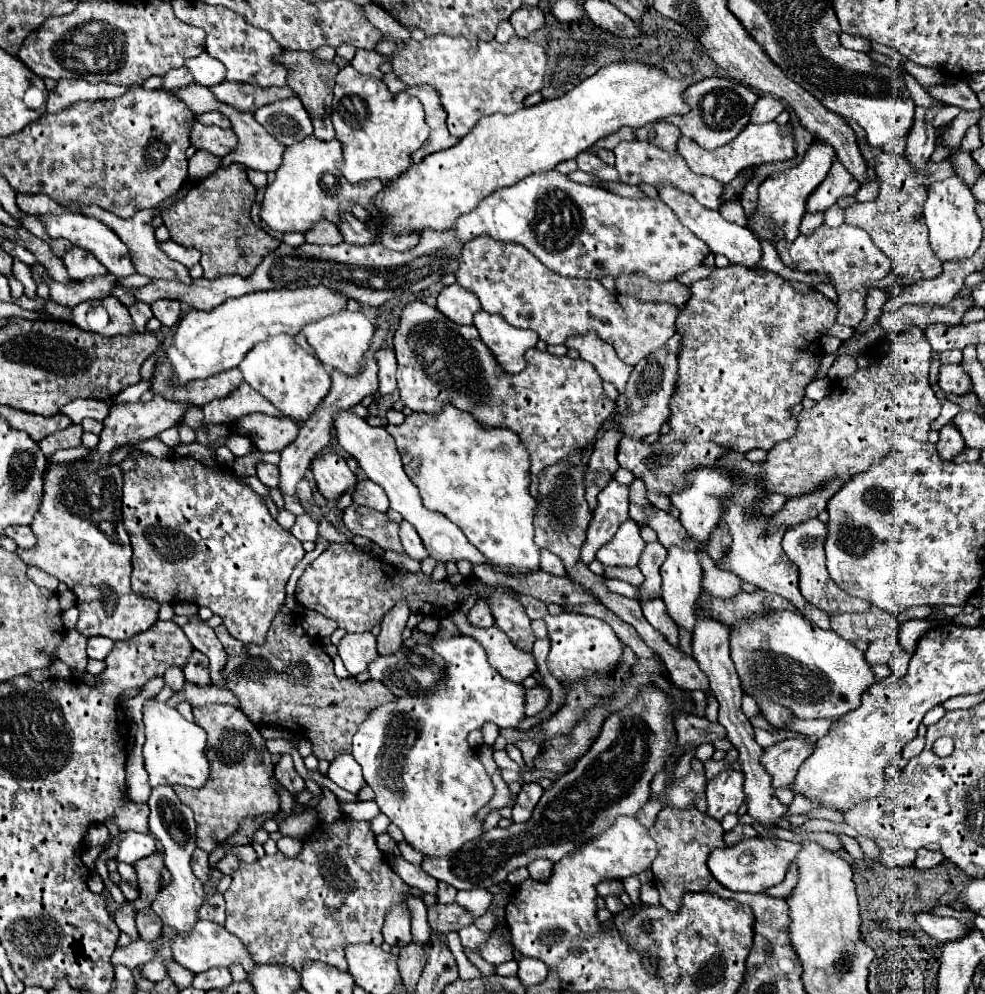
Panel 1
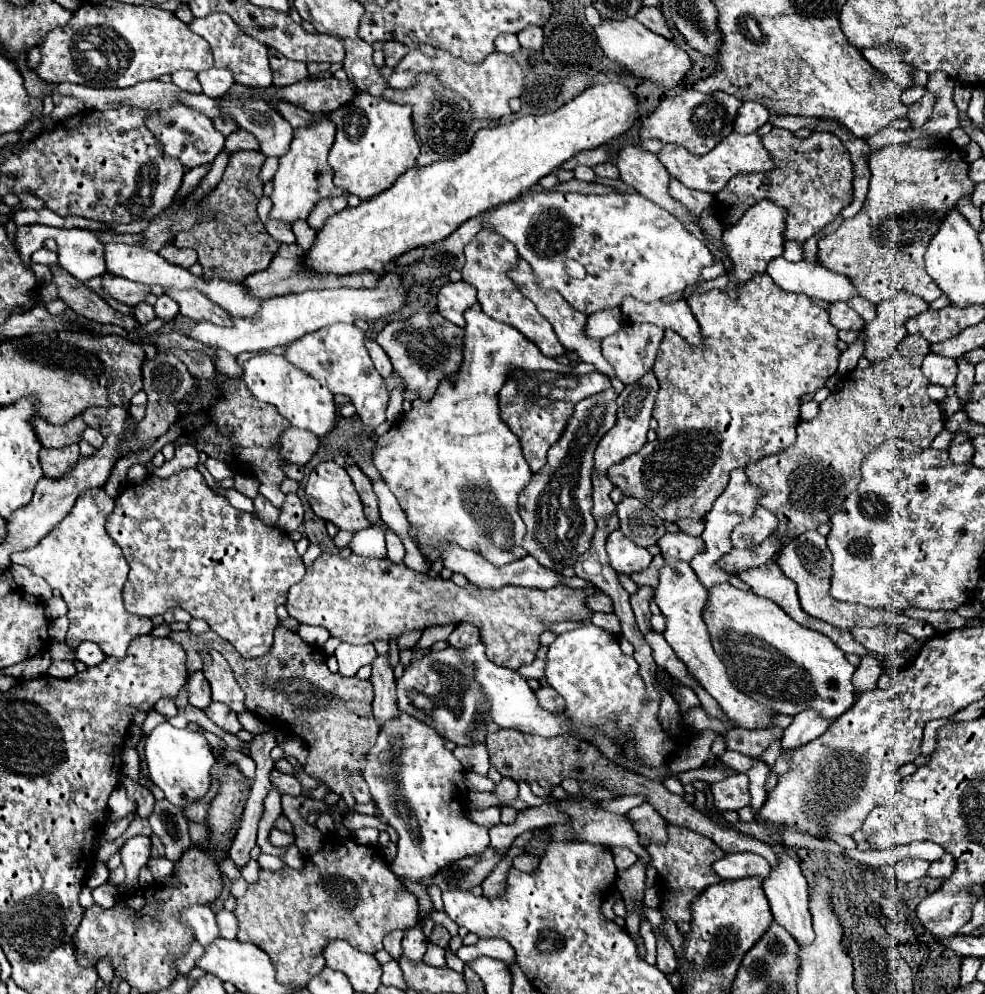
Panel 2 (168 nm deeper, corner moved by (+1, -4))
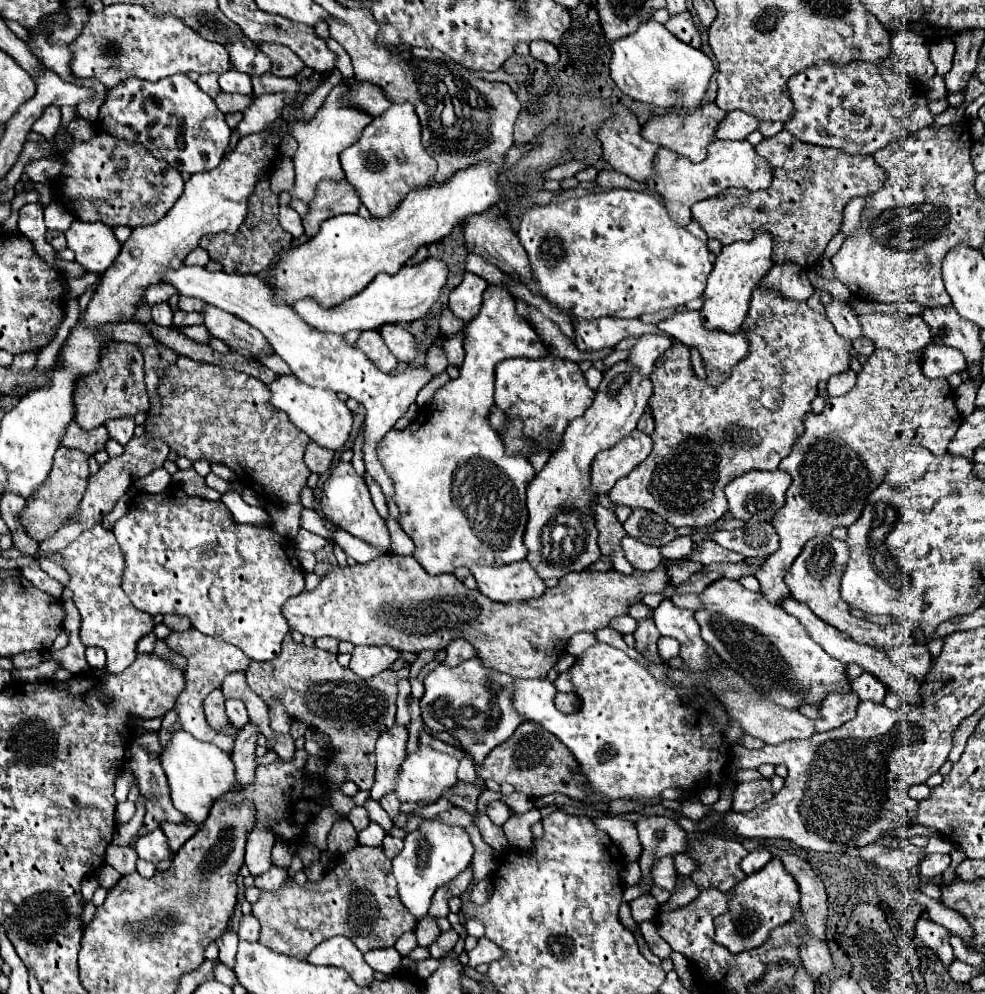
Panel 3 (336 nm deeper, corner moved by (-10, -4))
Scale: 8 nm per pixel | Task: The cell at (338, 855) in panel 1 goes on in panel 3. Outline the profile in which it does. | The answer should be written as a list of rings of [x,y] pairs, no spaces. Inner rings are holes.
[[[356,846],[344,856],[336,860],[336,866],[324,874],[324,880],[320,882],[308,882],[306,886],[298,886],[296,882],[282,884],[278,892],[262,892],[260,900],[252,906],[252,914],[260,920],[262,932],[260,942],[268,946],[274,952],[294,956],[298,960],[306,960],[306,956],[324,940],[332,936],[346,936],[354,942],[354,946],[360,952],[370,952],[376,948],[390,948],[396,944],[396,940],[404,934],[416,928],[414,916],[406,914],[406,908],[402,908],[398,900],[398,890],[392,876],[392,862],[384,856],[384,850],[368,848],[368,846]]]

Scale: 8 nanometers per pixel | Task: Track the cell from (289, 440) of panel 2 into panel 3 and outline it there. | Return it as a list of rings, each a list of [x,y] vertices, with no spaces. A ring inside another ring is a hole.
[[[314,442],[308,444],[306,454],[304,454],[304,462],[310,468],[310,472],[314,472],[318,476],[328,474],[332,460],[334,460],[334,452],[330,452],[326,448],[318,448],[318,444],[314,444]]]

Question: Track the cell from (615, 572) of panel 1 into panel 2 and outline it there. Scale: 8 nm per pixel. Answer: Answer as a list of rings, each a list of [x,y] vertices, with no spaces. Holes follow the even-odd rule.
[[[659,554],[659,556],[655,556],[653,558],[653,562],[651,562],[651,566],[647,568],[647,570],[643,570],[643,572],[637,572],[637,574],[631,574],[631,580],[637,584],[637,586],[657,586],[657,580],[659,580],[659,570],[661,570],[661,566],[665,564],[665,560],[663,560],[663,556]]]

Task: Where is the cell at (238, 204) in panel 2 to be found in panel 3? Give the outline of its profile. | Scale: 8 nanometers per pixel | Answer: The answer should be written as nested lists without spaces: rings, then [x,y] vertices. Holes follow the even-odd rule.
[[[264,174],[248,200],[248,216],[242,228],[236,234],[208,234],[200,240],[200,246],[206,248],[210,258],[220,262],[228,274],[260,274],[268,270],[268,266],[282,250],[290,248],[290,242],[292,234],[282,230],[278,222],[278,196],[270,190],[268,174]]]

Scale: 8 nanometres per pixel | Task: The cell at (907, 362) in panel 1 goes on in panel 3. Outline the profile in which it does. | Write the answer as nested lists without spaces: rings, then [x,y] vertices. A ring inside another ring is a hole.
[[[874,350],[862,370],[856,374],[856,384],[850,392],[838,398],[826,398],[826,406],[820,414],[806,414],[804,434],[796,440],[792,452],[778,466],[792,476],[792,484],[786,492],[786,504],[776,512],[772,520],[780,536],[780,548],[754,574],[760,582],[760,594],[770,604],[780,606],[780,602],[790,594],[788,586],[784,584],[784,572],[790,568],[808,540],[814,536],[826,536],[838,526],[850,526],[860,518],[868,494],[882,484],[888,468],[892,466],[892,460],[902,453],[902,448],[914,444],[928,448],[934,456],[946,454],[948,442],[954,438],[954,432],[962,424],[962,414],[956,408],[954,392],[947,379],[936,379],[922,376],[920,352],[896,354],[890,350]]]

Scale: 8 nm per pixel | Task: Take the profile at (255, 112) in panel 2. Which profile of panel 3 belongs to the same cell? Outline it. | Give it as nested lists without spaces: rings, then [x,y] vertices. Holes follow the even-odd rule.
[[[220,92],[216,98],[216,106],[220,112],[244,112],[250,106],[252,96],[238,96],[238,94],[224,94]]]

